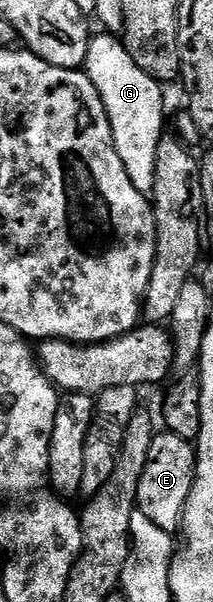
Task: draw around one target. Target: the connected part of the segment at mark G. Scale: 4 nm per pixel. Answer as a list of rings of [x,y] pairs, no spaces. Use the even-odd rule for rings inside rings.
[[[95,34],[90,40],[84,70],[92,85],[96,85],[100,101],[104,101],[104,109],[112,125],[116,153],[120,153],[120,161],[124,161],[124,169],[128,169],[132,185],[136,185],[142,195],[150,197],[153,196],[156,185],[156,149],[164,134],[164,87],[157,79],[148,77],[148,73],[144,73],[144,69],[140,69],[136,61],[132,61],[132,53],[128,53],[125,42],[117,34],[99,34]]]

